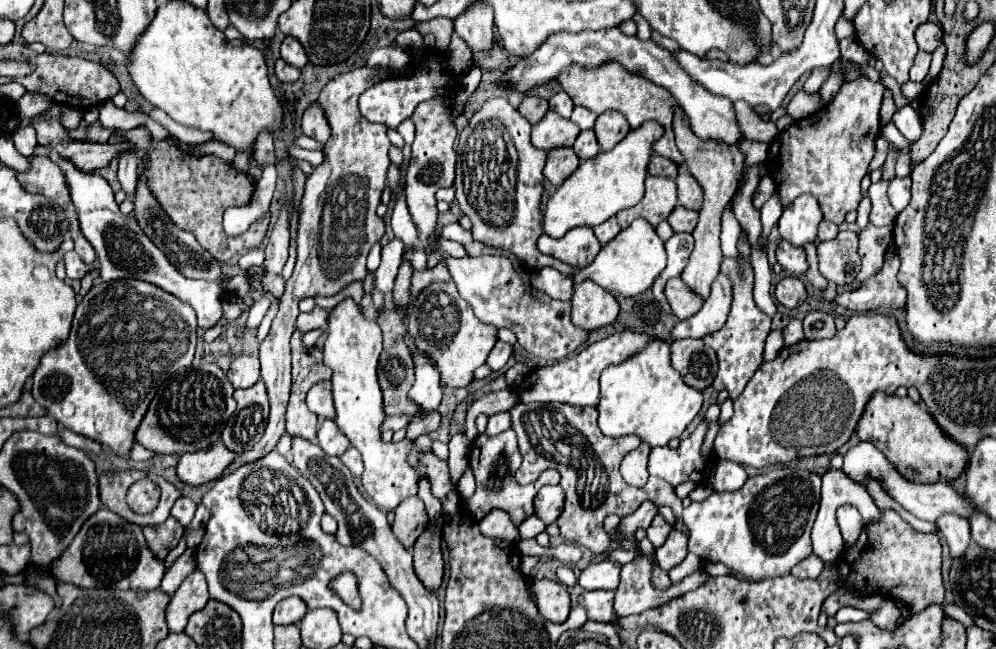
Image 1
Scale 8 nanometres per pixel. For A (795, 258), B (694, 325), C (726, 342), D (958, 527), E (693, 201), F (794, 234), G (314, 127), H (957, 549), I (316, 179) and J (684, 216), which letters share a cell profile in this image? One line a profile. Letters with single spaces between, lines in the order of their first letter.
A
B
C
D H
E
F
G
I
J

